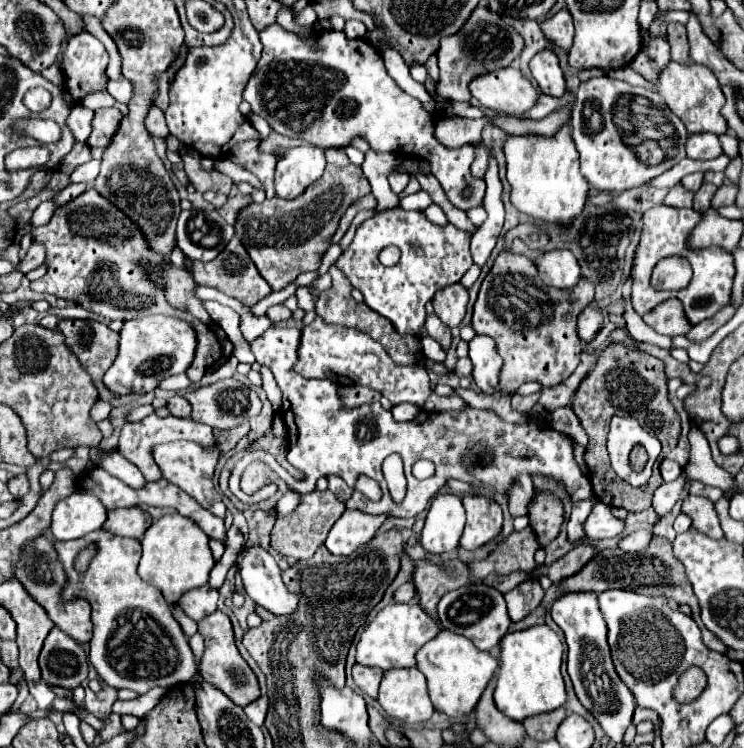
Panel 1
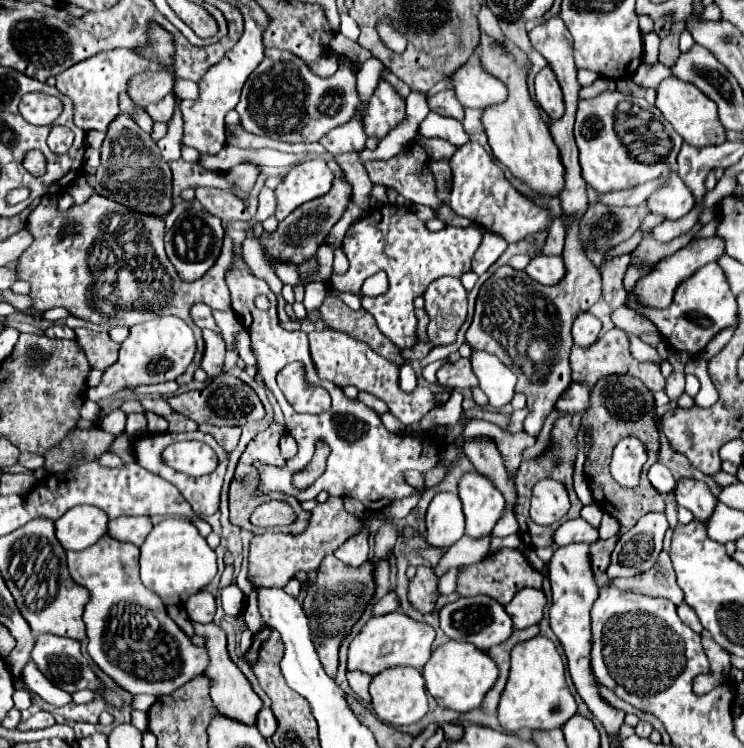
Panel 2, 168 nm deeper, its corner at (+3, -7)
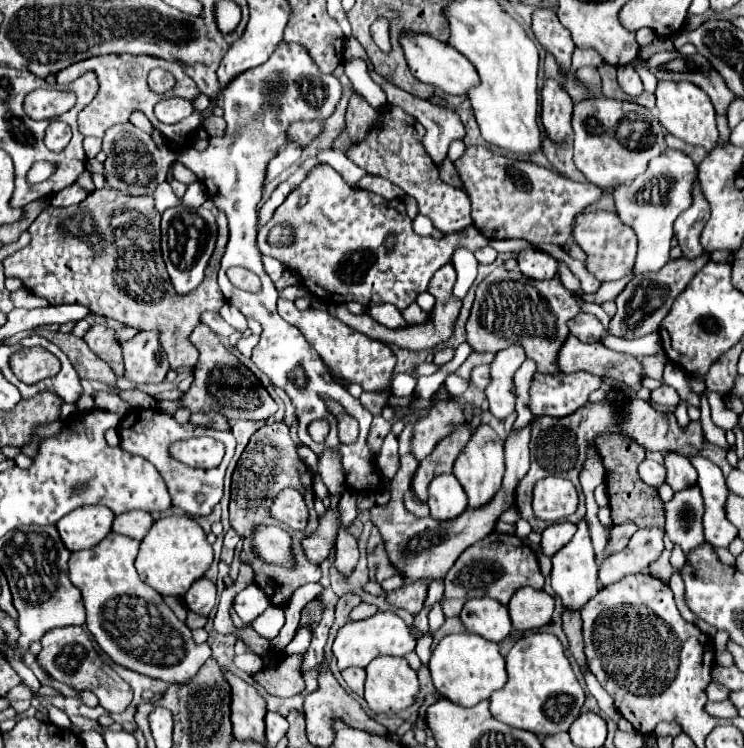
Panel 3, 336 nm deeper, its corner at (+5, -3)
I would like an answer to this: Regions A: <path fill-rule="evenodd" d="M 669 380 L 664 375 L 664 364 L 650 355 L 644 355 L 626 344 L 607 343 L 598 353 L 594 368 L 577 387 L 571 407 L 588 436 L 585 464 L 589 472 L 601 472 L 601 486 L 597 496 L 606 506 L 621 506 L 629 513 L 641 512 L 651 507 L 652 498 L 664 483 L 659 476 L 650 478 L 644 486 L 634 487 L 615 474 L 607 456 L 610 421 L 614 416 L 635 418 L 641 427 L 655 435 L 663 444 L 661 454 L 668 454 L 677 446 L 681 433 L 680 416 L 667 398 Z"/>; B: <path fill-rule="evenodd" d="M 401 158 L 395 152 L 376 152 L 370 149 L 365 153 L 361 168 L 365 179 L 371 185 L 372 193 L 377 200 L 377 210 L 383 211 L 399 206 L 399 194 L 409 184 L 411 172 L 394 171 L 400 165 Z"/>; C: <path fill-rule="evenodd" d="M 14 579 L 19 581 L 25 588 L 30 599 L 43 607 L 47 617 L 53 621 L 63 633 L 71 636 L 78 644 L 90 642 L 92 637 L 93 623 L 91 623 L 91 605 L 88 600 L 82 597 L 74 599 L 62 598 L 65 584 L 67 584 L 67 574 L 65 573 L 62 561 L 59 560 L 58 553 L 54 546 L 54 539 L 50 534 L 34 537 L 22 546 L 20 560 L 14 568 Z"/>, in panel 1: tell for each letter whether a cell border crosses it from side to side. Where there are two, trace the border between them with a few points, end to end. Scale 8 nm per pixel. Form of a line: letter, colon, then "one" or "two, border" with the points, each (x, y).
A: one
B: two, border (393, 171), (387, 176), (387, 181), (390, 188), (398, 195)
C: one

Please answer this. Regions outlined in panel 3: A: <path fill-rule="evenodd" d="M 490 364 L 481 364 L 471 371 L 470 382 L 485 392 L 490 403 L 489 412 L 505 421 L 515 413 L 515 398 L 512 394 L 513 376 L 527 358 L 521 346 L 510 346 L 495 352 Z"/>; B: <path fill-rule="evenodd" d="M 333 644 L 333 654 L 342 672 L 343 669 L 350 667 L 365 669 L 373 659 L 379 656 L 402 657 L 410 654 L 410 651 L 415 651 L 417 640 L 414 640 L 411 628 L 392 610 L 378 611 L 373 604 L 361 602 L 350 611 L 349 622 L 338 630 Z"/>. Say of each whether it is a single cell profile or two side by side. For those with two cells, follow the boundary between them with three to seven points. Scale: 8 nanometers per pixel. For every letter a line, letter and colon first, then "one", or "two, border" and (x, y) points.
A: two, border (489, 364), (490, 381), (485, 391)
B: two, border (378, 611), (368, 618), (349, 620)

